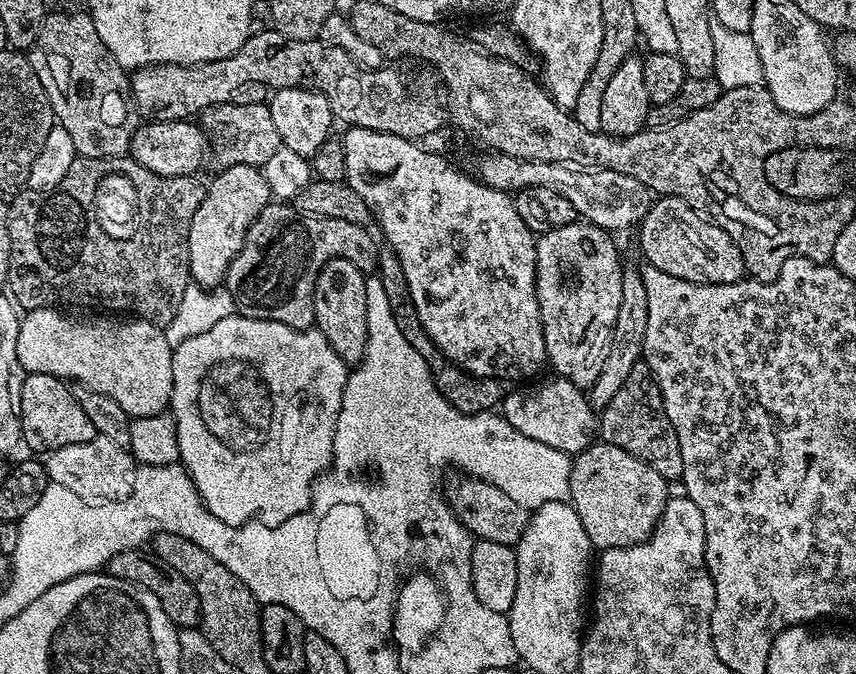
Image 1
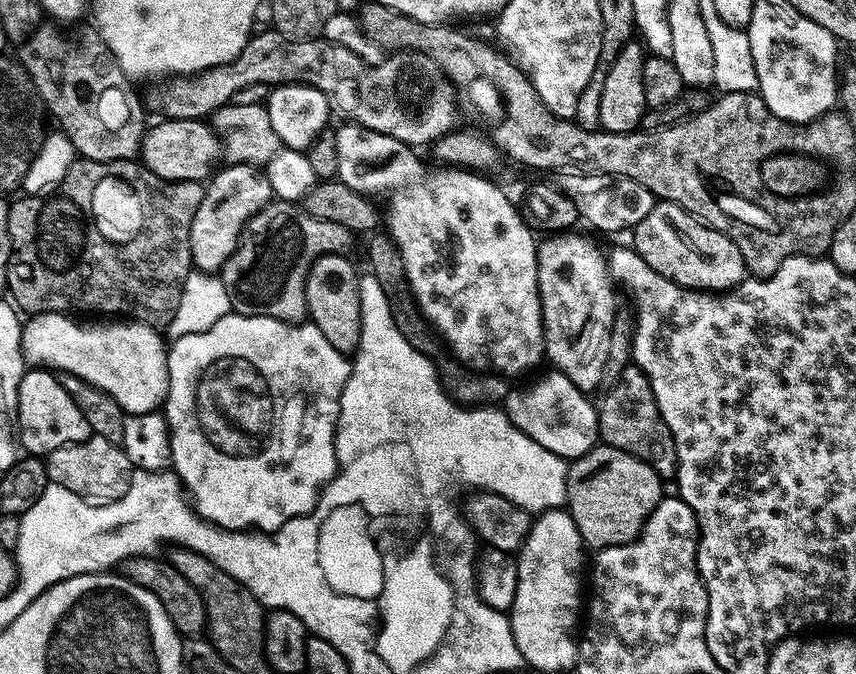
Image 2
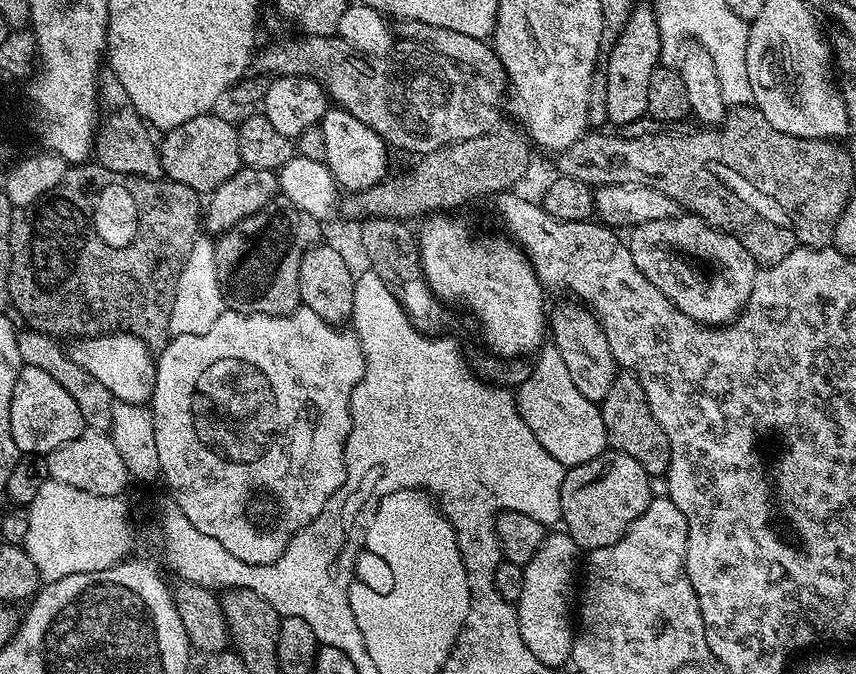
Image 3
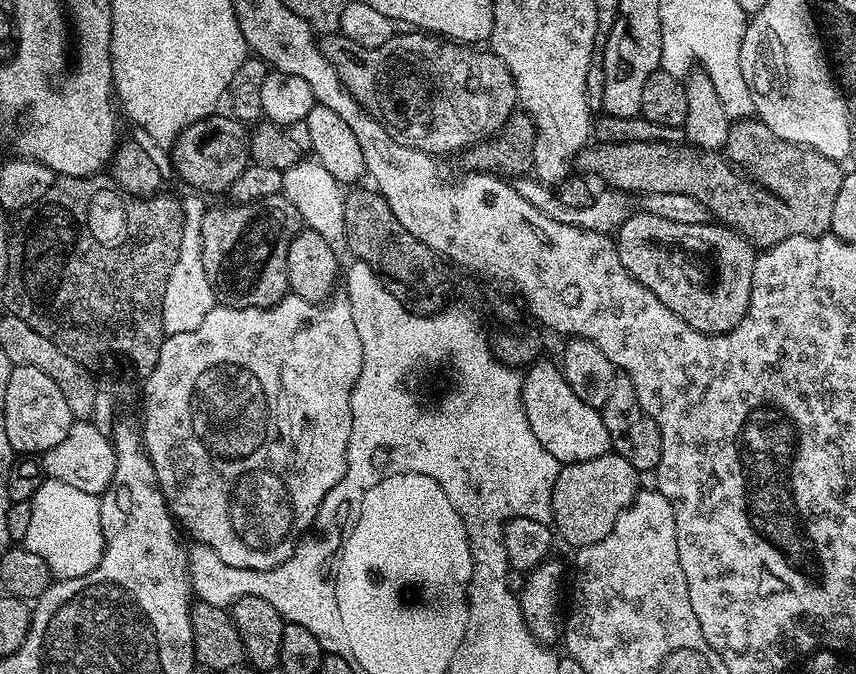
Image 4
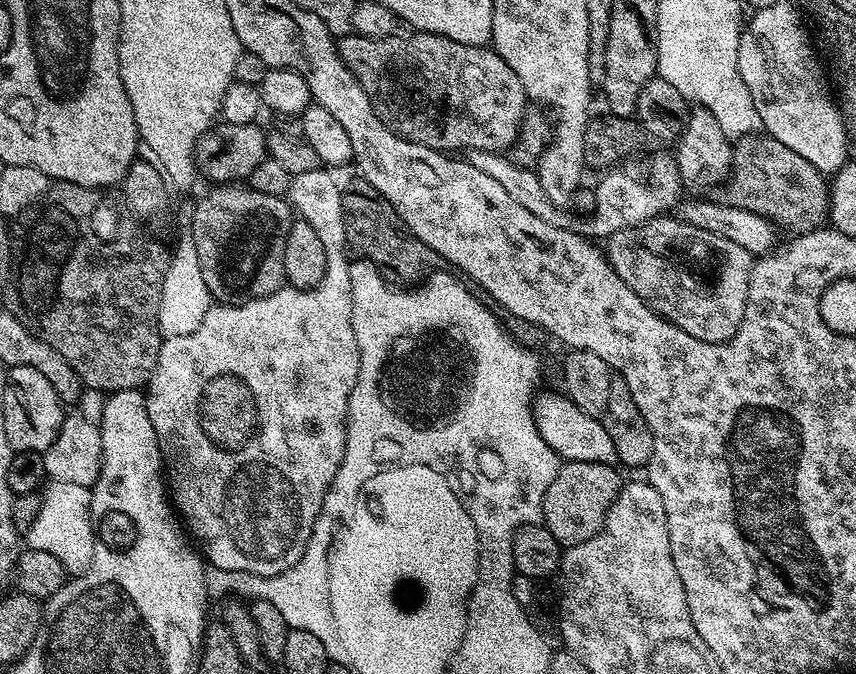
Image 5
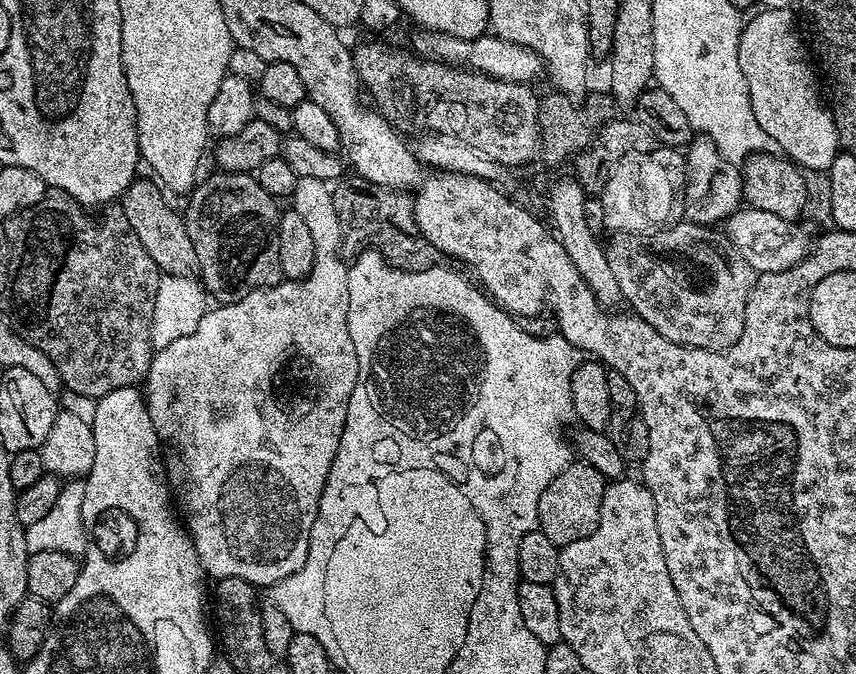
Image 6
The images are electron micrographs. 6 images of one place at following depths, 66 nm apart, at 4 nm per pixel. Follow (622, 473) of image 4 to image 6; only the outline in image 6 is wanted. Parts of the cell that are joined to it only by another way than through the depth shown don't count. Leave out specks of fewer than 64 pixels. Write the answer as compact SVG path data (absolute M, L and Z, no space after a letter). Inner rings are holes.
M573 462L542 490L538 498L538 531L546 534L550 542L566 545L578 542L578 538L586 538L594 534L598 526L598 518L602 510L602 494L606 487L606 479L594 466L585 462Z

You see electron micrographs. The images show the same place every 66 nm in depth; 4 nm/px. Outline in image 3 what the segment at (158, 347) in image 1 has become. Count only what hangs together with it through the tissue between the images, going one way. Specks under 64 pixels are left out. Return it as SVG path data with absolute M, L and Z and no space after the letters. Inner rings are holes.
M114 332L110 336L89 336L73 344L76 345L70 348L72 360L94 374L94 378L98 378L115 399L143 405L151 401L156 381L156 360L152 349L138 337L131 336L129 332Z

